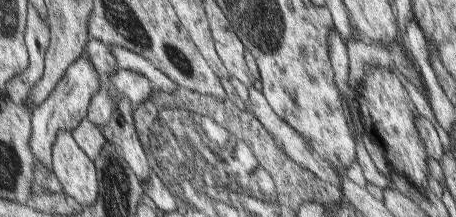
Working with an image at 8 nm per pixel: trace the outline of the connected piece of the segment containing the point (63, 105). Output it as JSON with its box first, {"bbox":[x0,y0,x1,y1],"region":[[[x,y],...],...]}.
{"bbox":[31,54,104,172],"region":[[[85,54],[69,68],[67,76],[59,82],[59,86],[51,94],[51,98],[45,100],[41,106],[37,106],[33,111],[32,120],[34,129],[31,148],[33,148],[36,160],[41,160],[53,172],[56,172],[53,152],[55,152],[55,144],[59,140],[59,132],[61,130],[72,132],[81,122],[85,122],[85,120],[90,118],[89,110],[91,110],[95,94],[101,90],[103,79],[104,77],[97,70],[93,58],[89,58],[89,54]]]}

